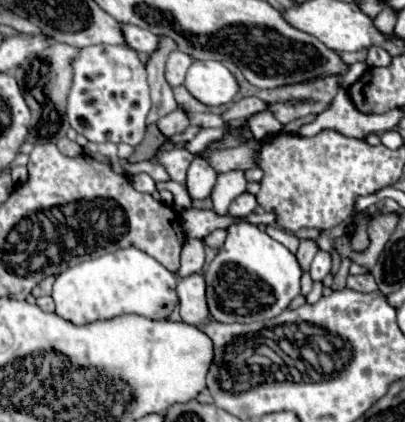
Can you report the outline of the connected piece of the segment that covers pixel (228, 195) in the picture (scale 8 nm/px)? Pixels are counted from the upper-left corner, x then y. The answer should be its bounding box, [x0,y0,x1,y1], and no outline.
[212,169,246,215]

